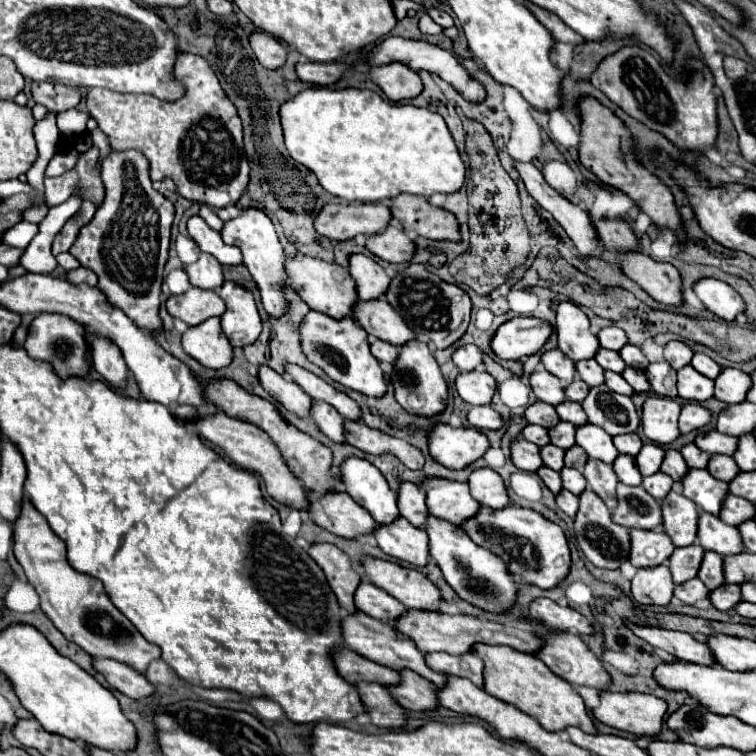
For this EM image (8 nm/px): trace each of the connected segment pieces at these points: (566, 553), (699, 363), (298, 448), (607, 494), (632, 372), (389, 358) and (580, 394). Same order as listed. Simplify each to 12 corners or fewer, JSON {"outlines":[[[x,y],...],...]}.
{"outlines":[[[481,507],[463,531],[517,581],[569,575],[563,529],[533,509]],[[695,353],[691,365],[709,379],[721,373],[721,367],[705,353]],[[229,379],[205,383],[225,415],[263,429],[317,495],[337,491],[329,447]],[[589,459],[589,489],[613,511],[619,483],[613,467]],[[627,367],[625,379],[637,393],[651,393],[643,371]],[[375,339],[371,353],[379,361],[393,365],[399,347]],[[581,379],[567,385],[569,401],[581,401],[587,397],[589,387]]]}

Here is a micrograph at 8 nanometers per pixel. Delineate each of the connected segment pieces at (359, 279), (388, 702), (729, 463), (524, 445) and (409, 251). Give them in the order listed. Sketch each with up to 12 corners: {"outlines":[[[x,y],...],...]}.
{"outlines":[[[351,255],[361,301],[379,299],[391,283],[367,255]],[[357,683],[371,723],[401,729],[405,709],[377,683]],[[711,457],[707,471],[721,481],[739,475],[733,457]],[[525,439],[511,443],[517,469],[535,473],[543,467],[539,447]],[[387,227],[367,249],[389,263],[409,263],[415,243]]]}

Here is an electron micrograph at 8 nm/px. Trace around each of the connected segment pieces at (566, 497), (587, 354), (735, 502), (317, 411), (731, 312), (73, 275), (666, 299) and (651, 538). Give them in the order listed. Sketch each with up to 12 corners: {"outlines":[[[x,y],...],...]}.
{"outlines":[[[559,493],[557,507],[569,517],[577,515],[579,499],[573,493]],[[569,301],[557,309],[559,349],[573,361],[601,347],[587,315]],[[727,497],[719,515],[739,527],[755,519],[755,505],[741,497]],[[315,401],[313,421],[335,443],[345,443],[343,417]],[[723,281],[695,283],[695,295],[719,319],[745,311],[741,295]],[[87,267],[69,271],[71,283],[97,285],[97,275]],[[631,253],[617,265],[655,301],[683,305],[681,275],[671,263]],[[631,529],[631,565],[657,567],[673,553],[663,531]]]}

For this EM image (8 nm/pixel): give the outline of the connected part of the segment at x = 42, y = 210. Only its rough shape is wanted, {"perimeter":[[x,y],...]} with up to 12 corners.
{"perimeter":[[31,207],[23,213],[29,223],[41,223],[49,207]]}

